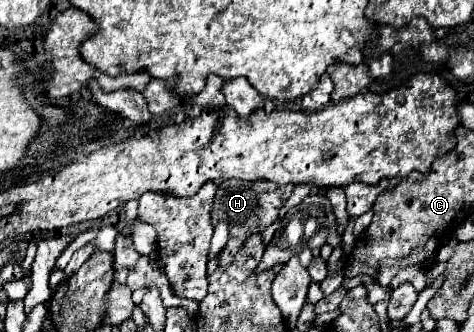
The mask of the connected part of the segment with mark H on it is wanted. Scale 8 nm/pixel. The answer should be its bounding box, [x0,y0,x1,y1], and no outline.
[211,179,293,267]

